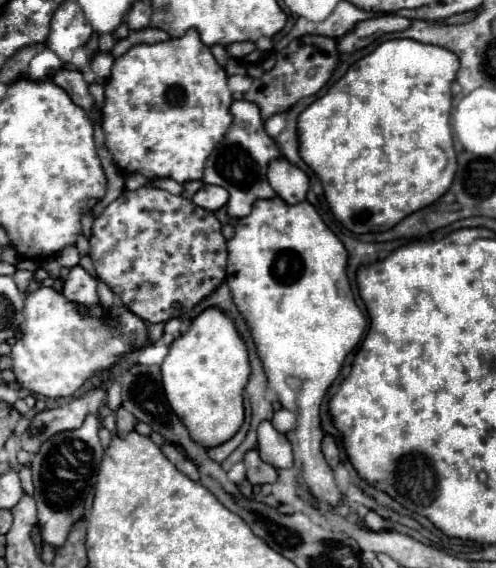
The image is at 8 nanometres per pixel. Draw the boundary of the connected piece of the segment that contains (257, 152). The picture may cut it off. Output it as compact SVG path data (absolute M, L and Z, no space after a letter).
M235 100L231 104L233 122L225 132L225 138L219 142L217 150L209 156L205 164L205 184L217 184L229 192L227 214L231 218L243 218L251 212L253 202L259 198L273 198L275 190L267 182L267 164L277 158L281 152L275 140L265 132L265 120L261 118L261 110L255 102Z

